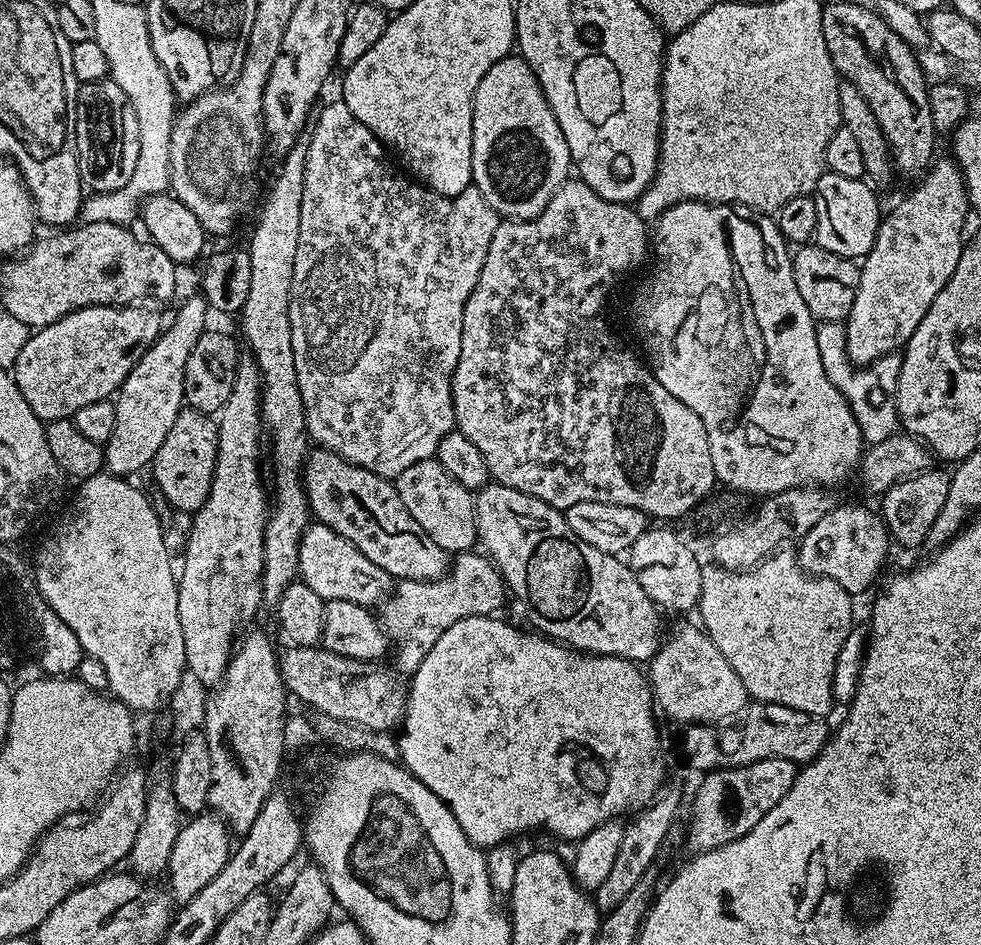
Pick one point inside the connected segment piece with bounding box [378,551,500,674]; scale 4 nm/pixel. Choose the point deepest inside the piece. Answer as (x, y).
(420, 611)

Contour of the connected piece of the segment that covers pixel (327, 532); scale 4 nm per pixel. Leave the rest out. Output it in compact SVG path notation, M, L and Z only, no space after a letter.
M319 522L309 523L300 540L298 576L302 583L310 586L310 590L314 590L314 594L318 594L325 602L341 600L365 606L372 606L383 594L384 587L390 584L390 577L378 566L374 566L374 562L370 562L370 558L366 558L366 554L362 554L354 542L346 542L346 538L330 530L330 526Z

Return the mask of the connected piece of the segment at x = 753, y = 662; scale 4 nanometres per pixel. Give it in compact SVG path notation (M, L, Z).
M788 550L773 552L761 564L747 572L729 572L728 569L719 566L711 566L712 568L704 566L701 570L702 590L698 605L701 621L699 620L699 623L714 642L714 646L718 646L718 650L722 650L722 658L726 658L726 662L730 662L730 666L734 666L734 674L738 674L738 678L742 678L742 686L746 686L748 695L753 701L781 704L787 708L793 708L793 710L802 710L811 716L827 717L828 711L834 708L832 679L834 678L835 662L838 659L838 650L842 650L842 642L846 642L846 638L854 627L854 621L852 621L853 597L844 589L843 583L839 579L831 576L813 576L811 572L804 571L795 551L784 551Z

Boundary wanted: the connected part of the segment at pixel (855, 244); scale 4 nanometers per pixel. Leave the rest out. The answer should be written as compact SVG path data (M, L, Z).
M825 170L818 178L814 199L818 206L818 226L814 237L821 248L830 254L842 254L853 258L863 258L874 246L874 238L880 229L882 211L877 189L867 179L846 178Z

